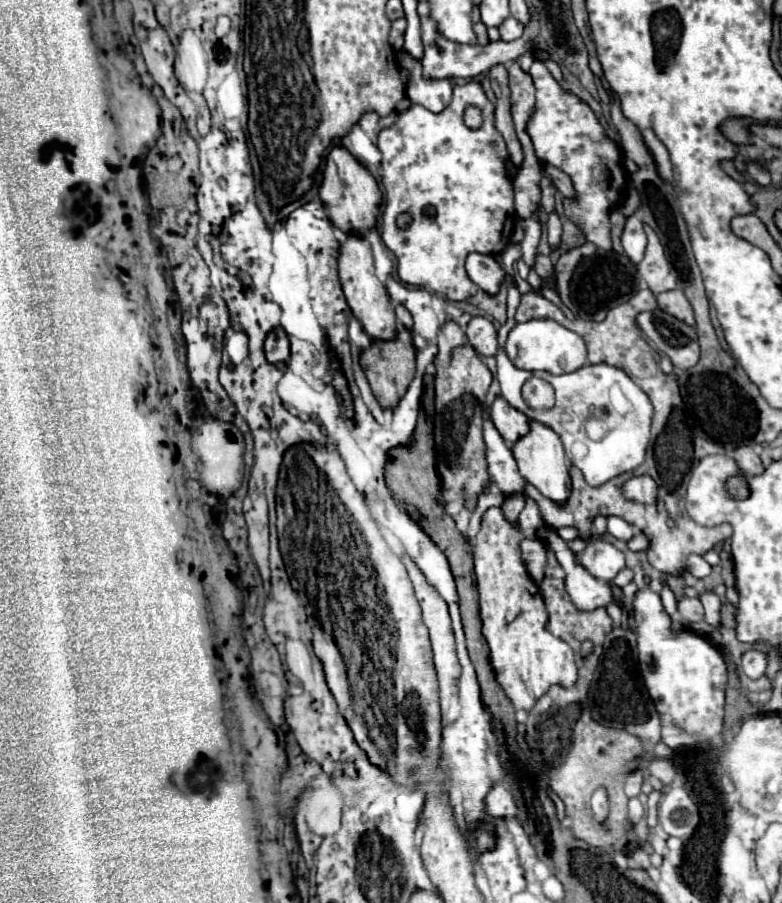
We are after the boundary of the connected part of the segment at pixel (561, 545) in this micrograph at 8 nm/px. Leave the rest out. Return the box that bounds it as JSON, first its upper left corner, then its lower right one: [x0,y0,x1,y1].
[542,528,612,610]

